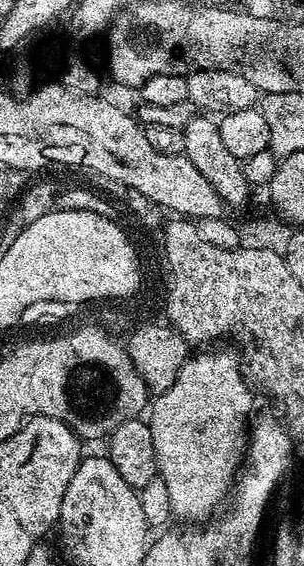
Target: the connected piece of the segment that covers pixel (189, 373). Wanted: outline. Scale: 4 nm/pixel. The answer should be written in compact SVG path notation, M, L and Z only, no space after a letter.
M213 348L202 349L205 350L202 354L194 353L186 358L174 383L160 391L147 410L149 439L157 461L159 481L168 499L168 513L173 513L177 518L189 518L185 520L208 519L226 501L243 461L243 451L247 445L247 423L251 418L249 409L253 406L254 391L239 365L238 355L232 349L209 349Z

